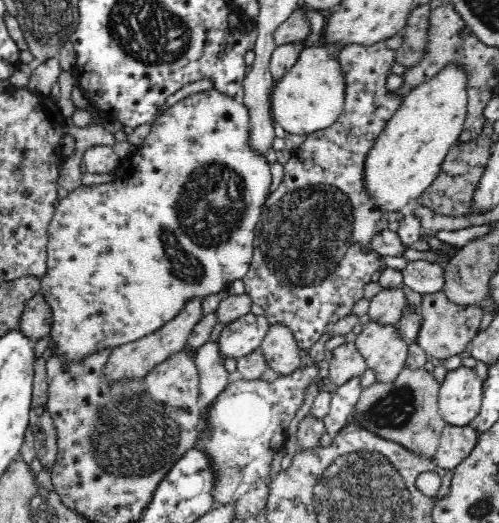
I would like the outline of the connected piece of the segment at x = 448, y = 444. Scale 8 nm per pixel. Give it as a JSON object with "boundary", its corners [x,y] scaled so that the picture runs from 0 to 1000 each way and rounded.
{"boundary":[[[896,811],[884,826],[870,883],[888,897],[912,897],[948,862],[958,841],[952,818]]]}

